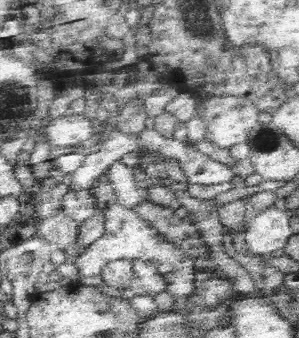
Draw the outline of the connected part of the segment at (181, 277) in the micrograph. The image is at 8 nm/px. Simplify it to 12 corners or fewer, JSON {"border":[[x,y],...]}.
{"border":[[108,173],[90,189],[104,237],[74,263],[80,277],[141,260],[175,301],[196,293],[194,260],[136,209],[120,204]]}

